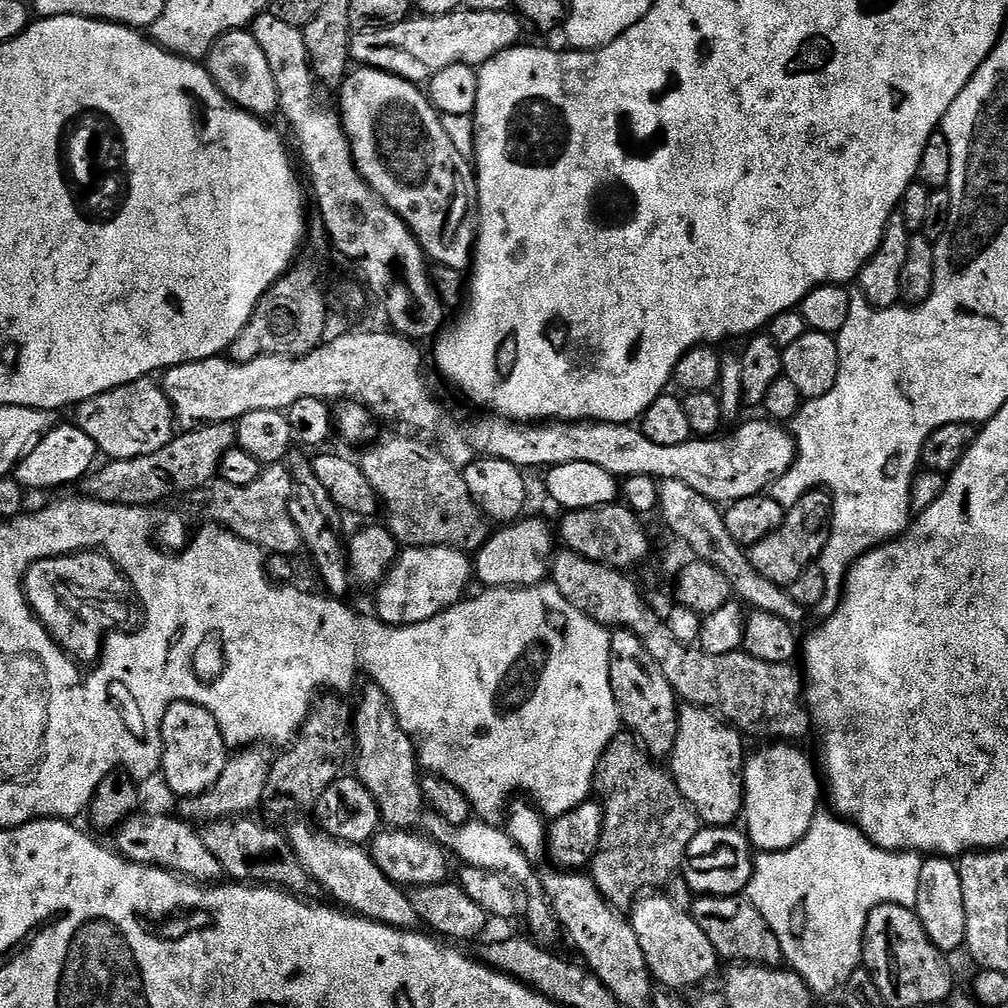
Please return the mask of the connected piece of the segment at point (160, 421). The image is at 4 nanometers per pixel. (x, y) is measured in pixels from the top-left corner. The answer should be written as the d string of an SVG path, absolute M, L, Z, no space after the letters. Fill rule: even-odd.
M155 379L135 380L126 386L118 386L114 390L103 392L75 405L76 417L74 417L74 423L77 428L82 429L86 434L90 434L90 438L94 438L94 446L101 457L108 460L138 458L146 454L154 454L154 450L162 450L162 446L166 446L172 440L174 435L172 404L166 398L163 387L157 381L155 384L152 380Z

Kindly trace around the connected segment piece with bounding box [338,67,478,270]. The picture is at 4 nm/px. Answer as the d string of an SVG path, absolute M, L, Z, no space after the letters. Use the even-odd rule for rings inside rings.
M357 67L349 71L339 88L338 117L360 179L372 189L380 203L412 232L425 257L433 265L467 269L476 247L478 227L475 219L468 220L470 184L469 181L468 184L464 181L464 176L460 173L461 161L457 160L456 152L444 137L440 116L434 111L427 95L409 80L391 76L377 68Z

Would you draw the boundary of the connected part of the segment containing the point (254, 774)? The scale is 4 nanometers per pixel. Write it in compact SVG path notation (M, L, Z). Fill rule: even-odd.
M253 746L237 751L228 761L228 765L222 770L218 782L210 786L202 794L197 796L186 796L179 801L179 819L191 822L196 826L212 824L215 820L225 818L240 818L251 808L258 808L261 805L266 790L266 778L270 767L270 756L267 751Z

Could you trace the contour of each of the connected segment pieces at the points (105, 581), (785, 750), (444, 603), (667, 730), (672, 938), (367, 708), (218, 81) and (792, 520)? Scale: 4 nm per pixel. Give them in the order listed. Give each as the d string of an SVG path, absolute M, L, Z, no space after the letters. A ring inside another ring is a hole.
M94 550L92 558L84 558L84 552L78 552L68 556L68 562L62 562L62 556L58 556L58 564L54 562L52 570L58 572L62 578L62 596L58 594L58 588L38 584L38 570L28 570L26 595L32 605L32 611L44 623L53 640L69 653L73 660L81 665L95 665L99 661L105 640L114 632L123 632L133 627L134 600L130 595L128 577L117 568L109 556L101 554L100 557L94 558ZM66 572L72 572L72 580L64 578ZM74 572L78 574L74 576ZM68 624L73 624L77 632L68 628Z
M776 742L773 748L764 748L757 756L749 755L744 765L744 811L742 813L743 819L748 819L748 828L746 827L746 835L753 847L753 849L759 850L760 852L784 852L788 848L792 848L798 843L804 835L810 830L812 824L817 823L818 816L816 811L820 808L820 788L822 792L822 776L816 768L812 765L812 760L807 756L806 753L800 749L800 746L793 746L788 742Z
M434 546L433 548L404 548L397 555L390 571L379 581L376 592L376 609L374 615L384 624L393 628L402 628L406 624L426 622L435 616L441 616L448 608L453 608L465 599L468 583L474 580L474 564L469 553L460 552L456 548Z
M625 628L613 631L611 637L610 686L614 690L623 727L639 741L649 756L671 757L680 725L677 694L672 689L672 684L666 682L660 667L650 658L642 638Z
M664 894L645 895L631 909L630 919L634 934L638 934L638 946L642 946L642 954L646 954L648 969L657 985L668 990L699 989L705 983L703 980L710 979L716 967L722 964L721 957L717 956L710 938L702 934L698 922L694 922L685 909L683 912L678 905L660 895Z
M374 682L365 683L352 714L355 773L378 802L381 823L392 830L411 831L419 827L426 811L420 786L420 768L412 742L397 721L388 696Z
M229 34L219 40L209 50L206 57L208 77L216 85L216 91L227 103L243 110L255 118L268 118L280 107L278 90L274 82L268 53L255 42L250 34Z
M827 491L808 492L793 508L787 509L782 526L774 530L762 542L751 545L747 549L750 562L762 578L770 578L770 582L787 586L802 578L807 568L819 561L822 550L828 544L830 521L832 519L832 497Z

